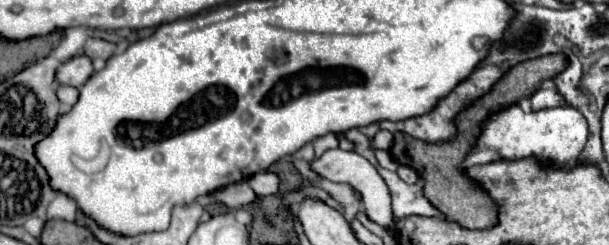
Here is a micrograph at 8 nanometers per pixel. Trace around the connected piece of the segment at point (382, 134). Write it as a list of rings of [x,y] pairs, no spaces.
[[[380,130],[372,140],[370,140],[370,148],[372,150],[388,150],[392,146],[392,134],[388,130]]]

